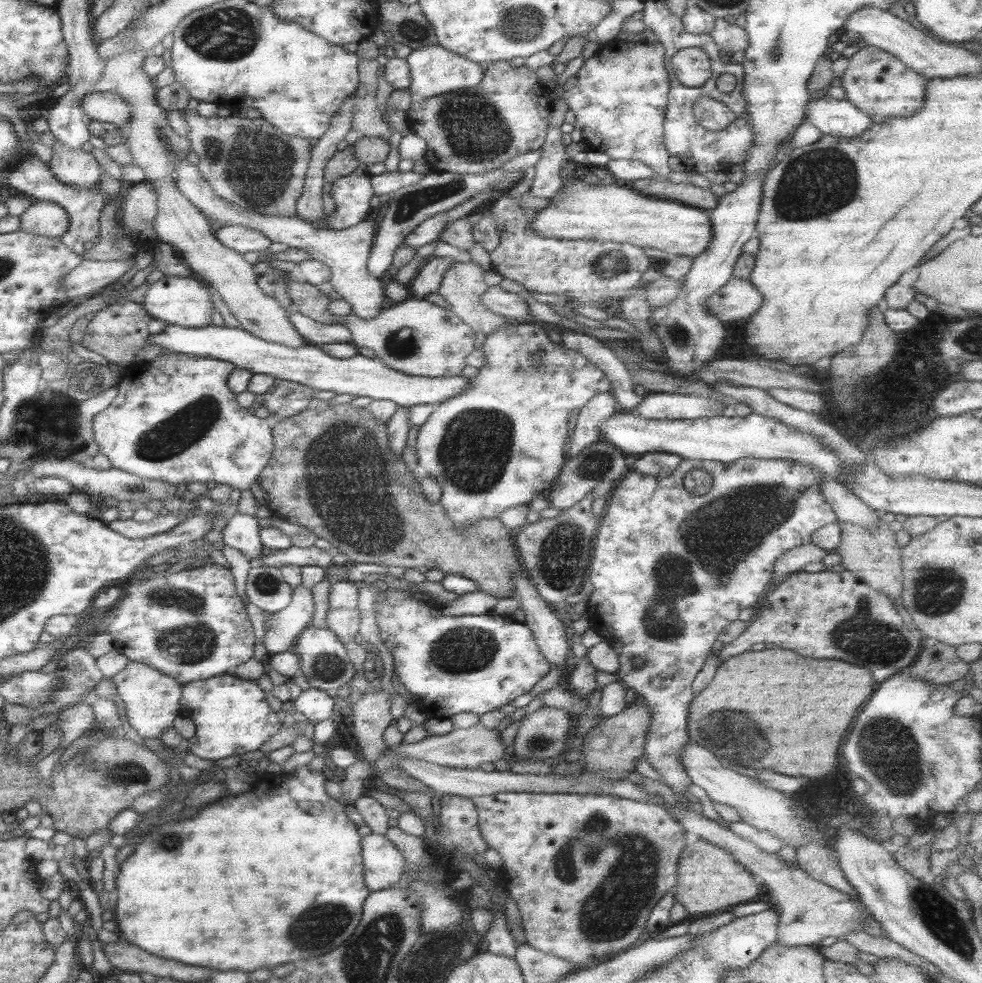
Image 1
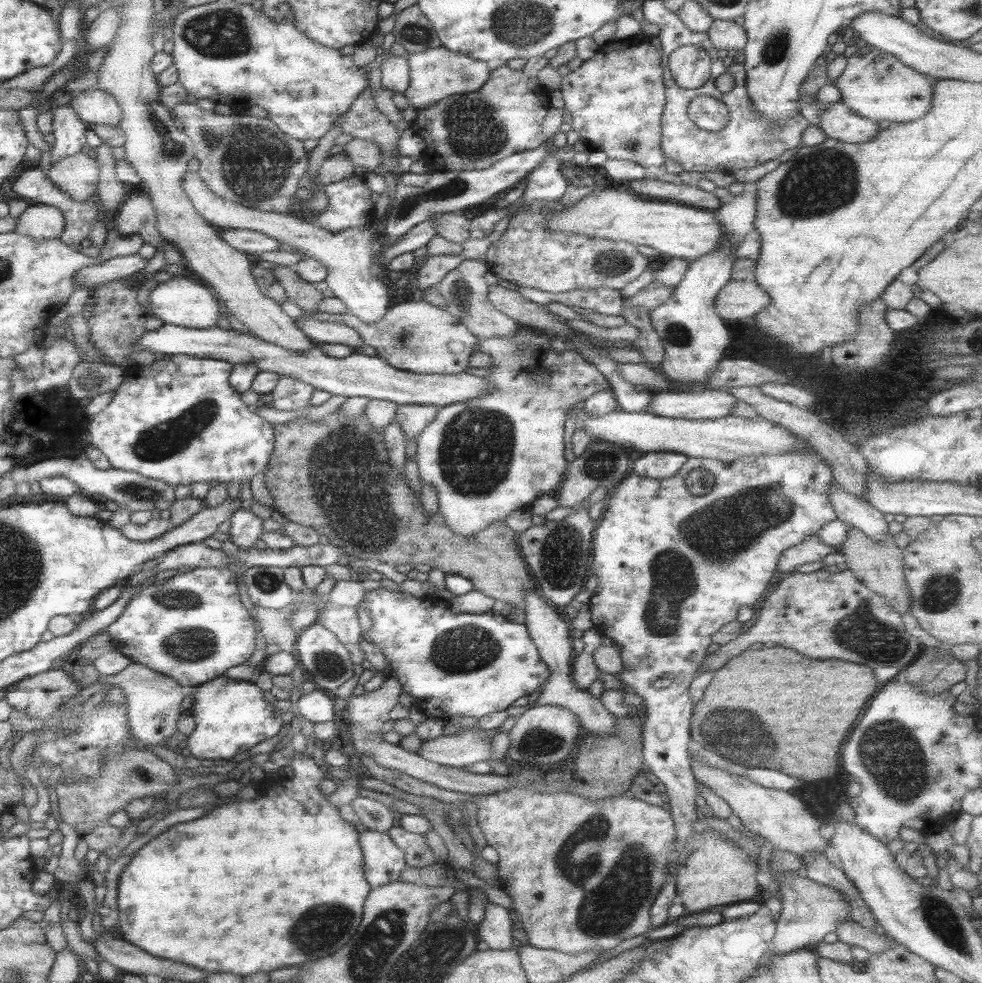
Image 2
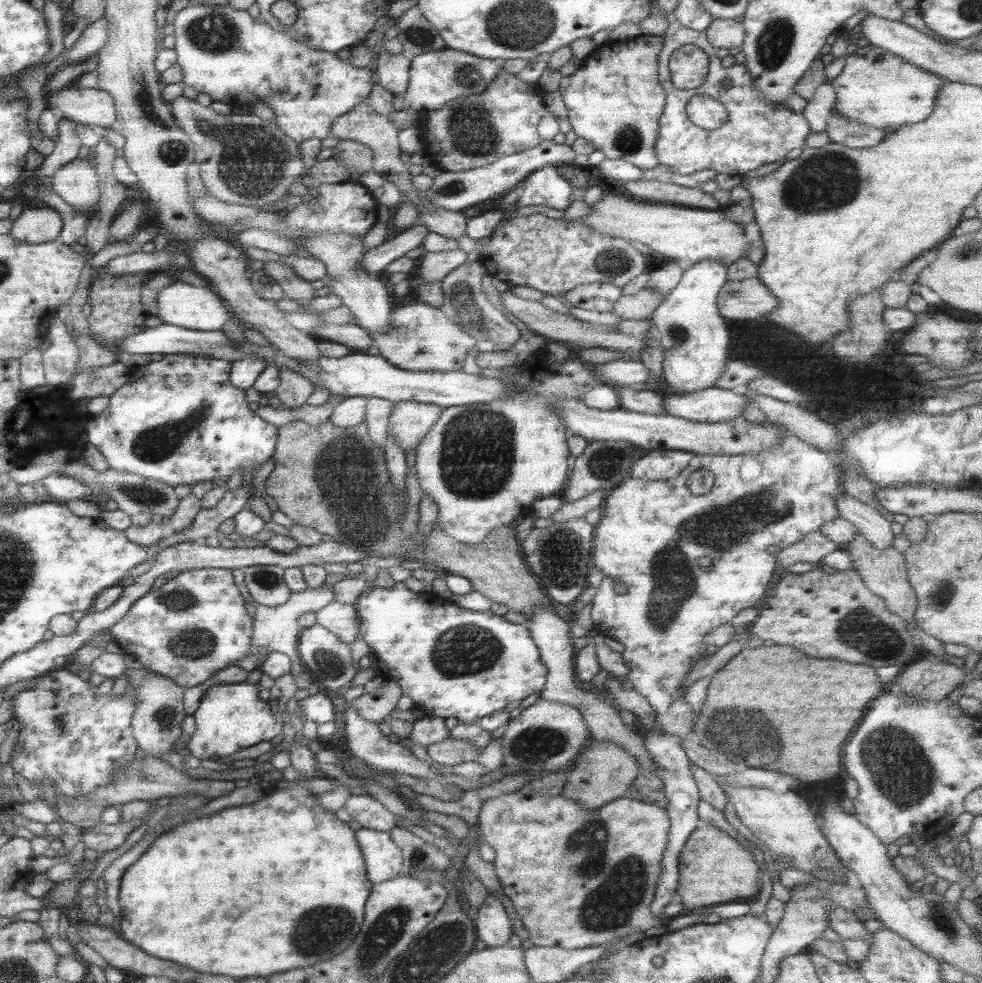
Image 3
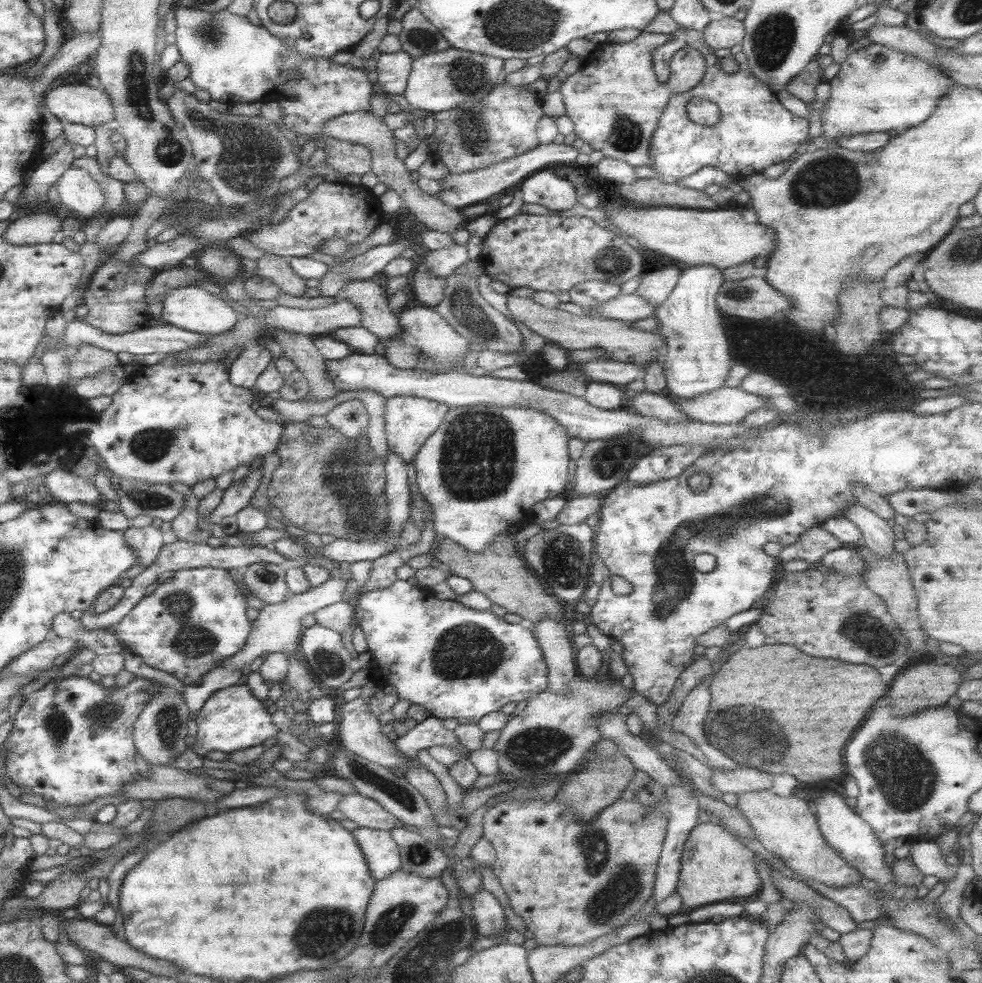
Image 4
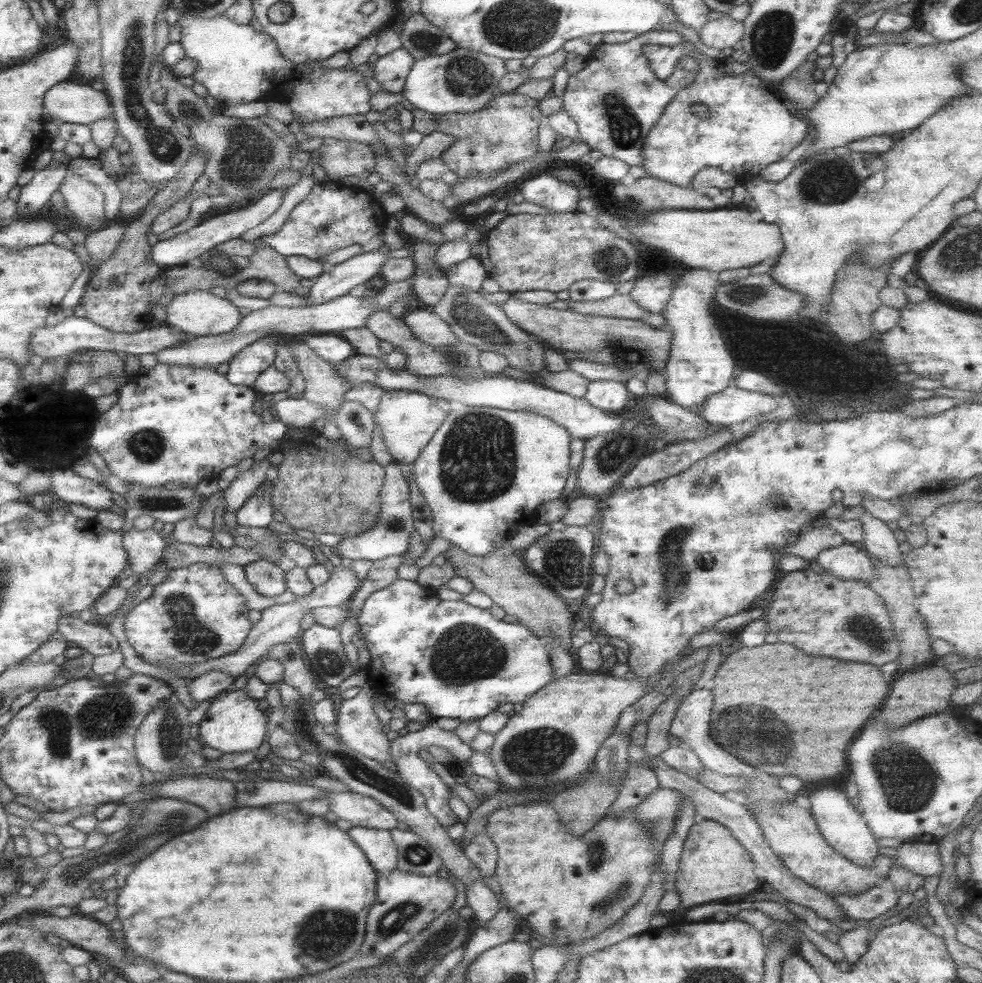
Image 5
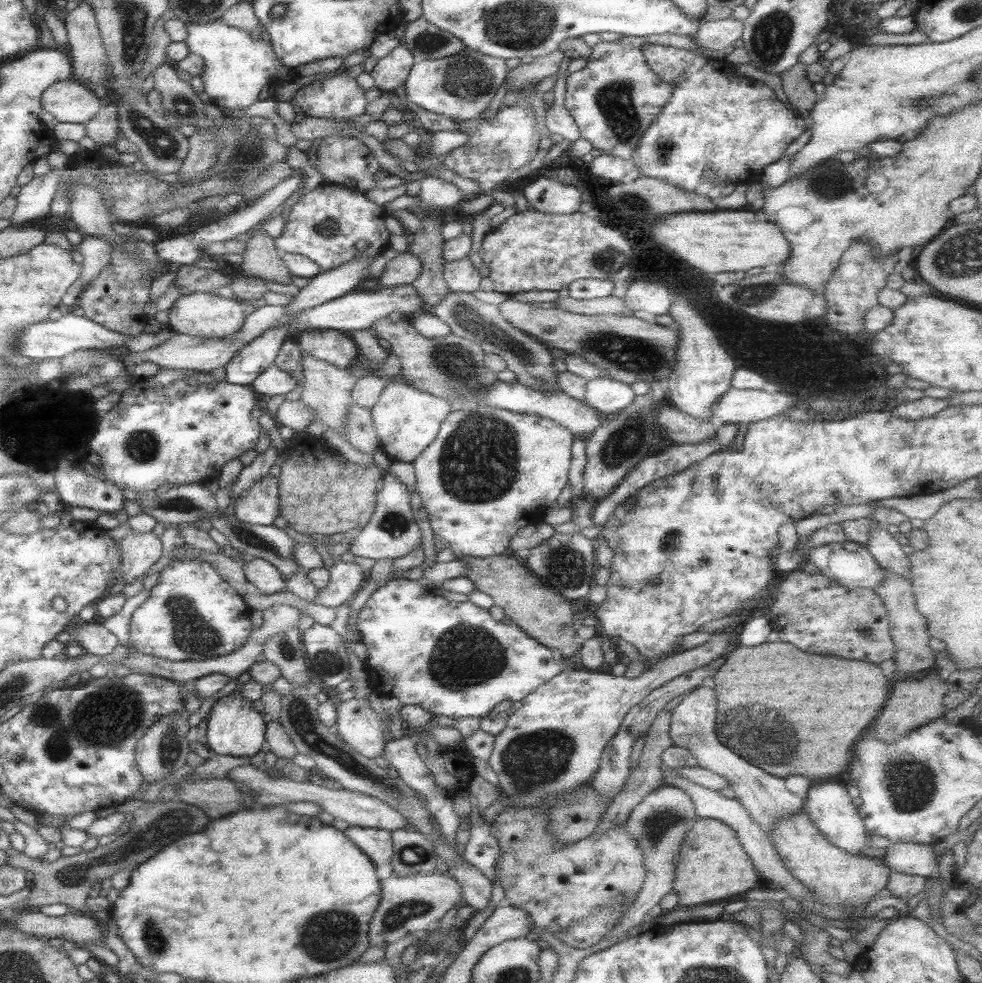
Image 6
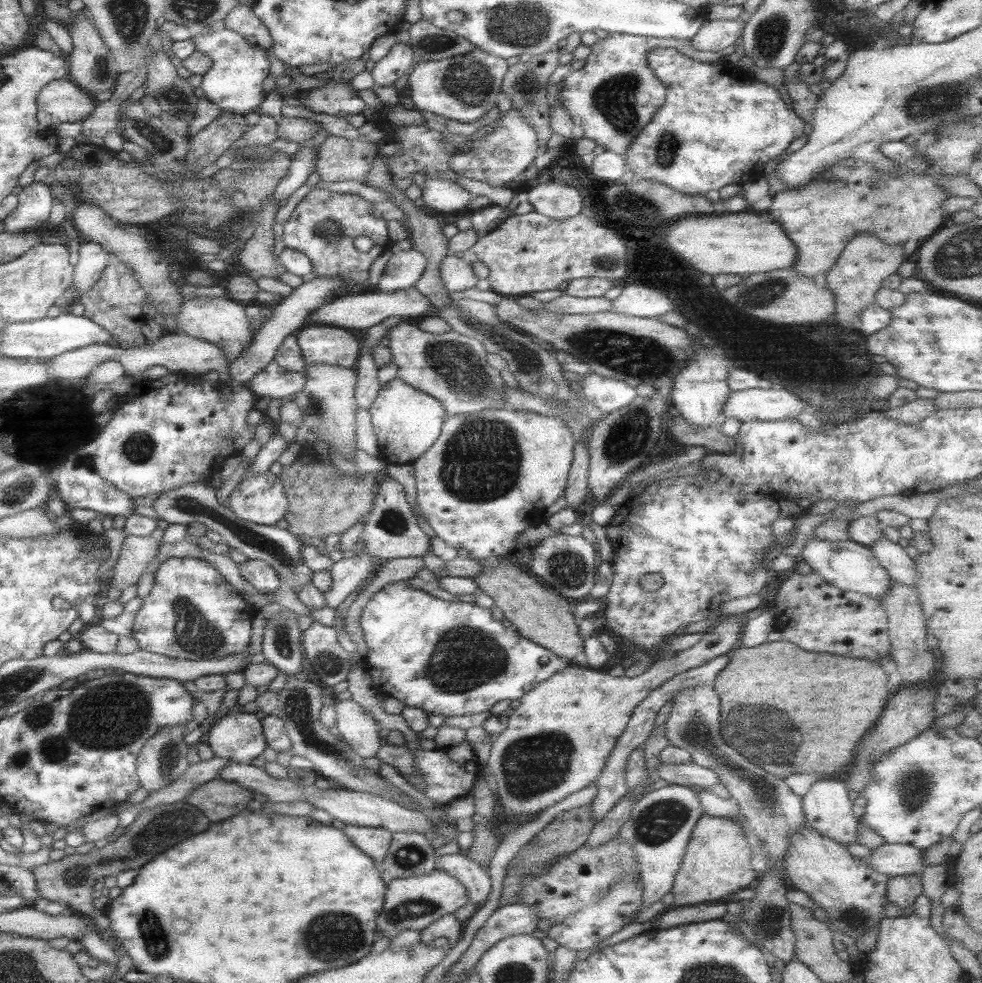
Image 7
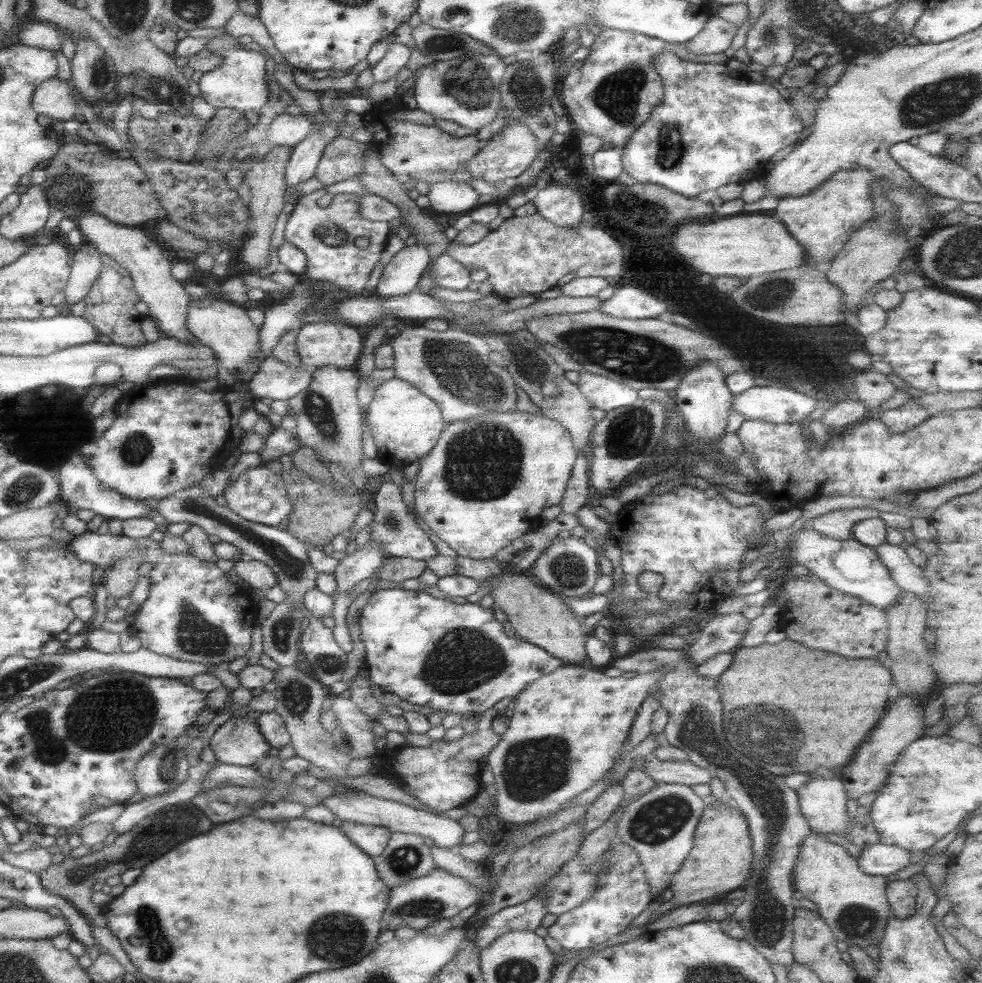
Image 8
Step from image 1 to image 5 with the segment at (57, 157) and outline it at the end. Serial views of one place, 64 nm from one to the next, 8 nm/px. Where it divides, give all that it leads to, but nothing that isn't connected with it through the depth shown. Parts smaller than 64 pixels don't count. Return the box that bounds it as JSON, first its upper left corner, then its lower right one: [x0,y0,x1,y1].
[58,173,110,234]

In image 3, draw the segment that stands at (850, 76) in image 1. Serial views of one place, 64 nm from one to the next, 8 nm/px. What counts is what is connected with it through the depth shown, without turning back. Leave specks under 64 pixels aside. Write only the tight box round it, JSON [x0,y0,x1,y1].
[829,44,944,130]

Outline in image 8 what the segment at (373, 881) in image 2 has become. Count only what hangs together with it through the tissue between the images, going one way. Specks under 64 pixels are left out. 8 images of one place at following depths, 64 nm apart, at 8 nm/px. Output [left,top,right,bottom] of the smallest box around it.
[340,821,391,857]

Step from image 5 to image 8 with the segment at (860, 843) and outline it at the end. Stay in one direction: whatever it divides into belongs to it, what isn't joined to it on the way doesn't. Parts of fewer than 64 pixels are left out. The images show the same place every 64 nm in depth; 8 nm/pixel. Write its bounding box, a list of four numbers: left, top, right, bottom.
[796,777,850,834]

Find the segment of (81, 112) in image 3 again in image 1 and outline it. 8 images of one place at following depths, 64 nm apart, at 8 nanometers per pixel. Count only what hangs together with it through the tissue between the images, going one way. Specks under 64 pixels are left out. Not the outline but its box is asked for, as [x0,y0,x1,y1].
[82,92,132,129]

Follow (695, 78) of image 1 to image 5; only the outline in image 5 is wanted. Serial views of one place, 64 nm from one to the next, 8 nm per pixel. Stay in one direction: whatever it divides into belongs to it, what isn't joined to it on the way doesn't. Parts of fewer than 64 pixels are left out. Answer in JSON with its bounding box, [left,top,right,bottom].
[561,30,698,167]

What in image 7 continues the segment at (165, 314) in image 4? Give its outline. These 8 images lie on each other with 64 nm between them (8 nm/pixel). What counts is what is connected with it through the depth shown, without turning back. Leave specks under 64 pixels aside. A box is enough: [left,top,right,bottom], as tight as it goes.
[176,296,254,366]

